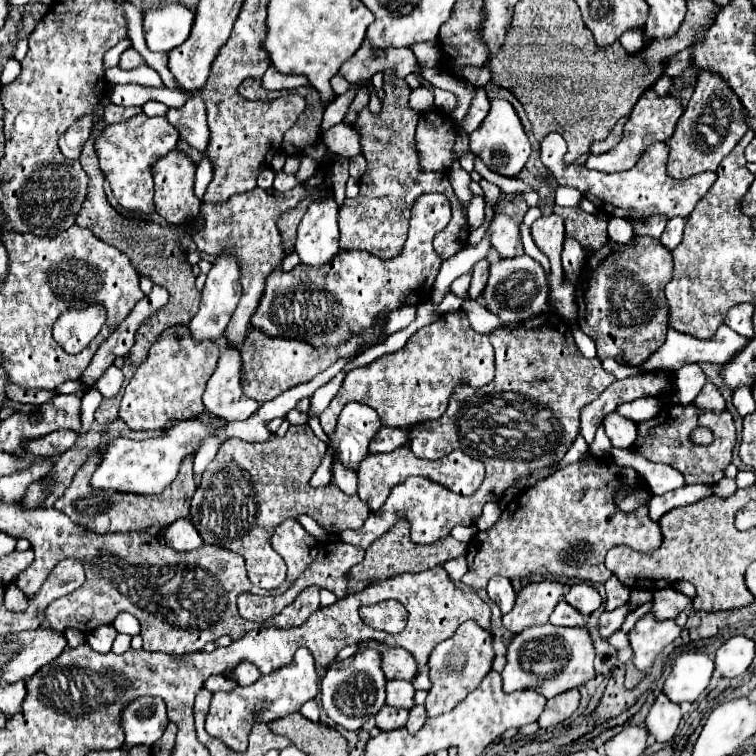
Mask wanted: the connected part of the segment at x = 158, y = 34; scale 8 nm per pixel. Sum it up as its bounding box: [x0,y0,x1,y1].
[144,5,194,51]

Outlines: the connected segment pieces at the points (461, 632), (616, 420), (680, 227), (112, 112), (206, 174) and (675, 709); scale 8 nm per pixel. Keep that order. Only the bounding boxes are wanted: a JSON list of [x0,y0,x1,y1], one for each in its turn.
[[426,621,494,717],[604,413,638,449],[658,217,684,251],[104,103,140,125],[194,157,214,199],[646,693,682,743]]

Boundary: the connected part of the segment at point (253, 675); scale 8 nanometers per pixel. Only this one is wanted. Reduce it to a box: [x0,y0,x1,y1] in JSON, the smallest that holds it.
[234,661,262,685]

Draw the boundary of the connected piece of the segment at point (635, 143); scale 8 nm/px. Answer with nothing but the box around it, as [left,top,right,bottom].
[586,87,684,173]

